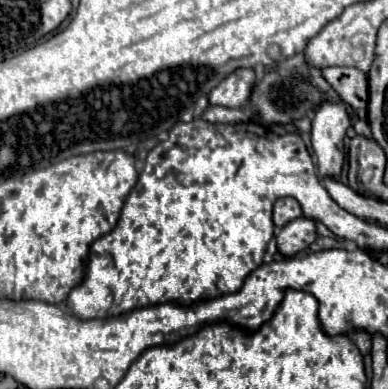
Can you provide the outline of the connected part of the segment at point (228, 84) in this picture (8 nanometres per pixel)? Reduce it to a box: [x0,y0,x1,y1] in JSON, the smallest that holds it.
[208,69,256,109]

